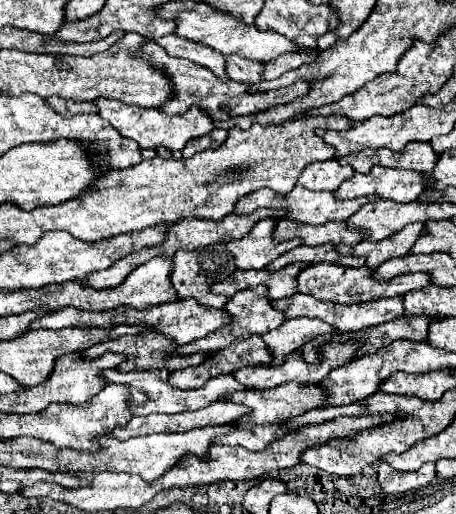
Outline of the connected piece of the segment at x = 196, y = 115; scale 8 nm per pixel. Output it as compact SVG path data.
M95 100L99 106L99 116L103 116L105 120L111 122L111 126L125 138L131 138L139 144L139 148L167 148L171 152L181 150L189 140L193 138L201 138L205 134L209 134L211 130L215 130L215 122L211 116L207 116L207 112L203 112L201 108L191 108L181 116L169 116L165 112L161 112L159 108L139 108L133 104L125 104L121 100Z

